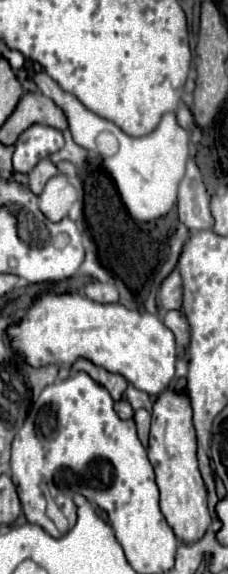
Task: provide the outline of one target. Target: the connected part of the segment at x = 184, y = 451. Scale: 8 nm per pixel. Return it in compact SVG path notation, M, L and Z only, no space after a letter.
M173 387L163 391L153 403L151 437L149 437L149 461L155 467L157 487L161 493L161 513L185 543L195 543L203 537L211 523L207 507L207 491L197 467L197 437L193 427L193 407L187 391L175 391Z

